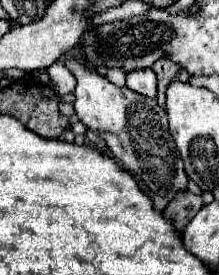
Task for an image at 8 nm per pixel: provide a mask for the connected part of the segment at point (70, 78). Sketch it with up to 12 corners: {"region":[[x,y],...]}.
{"region":[[57,61],[46,69],[59,96],[73,93],[76,79]]}

